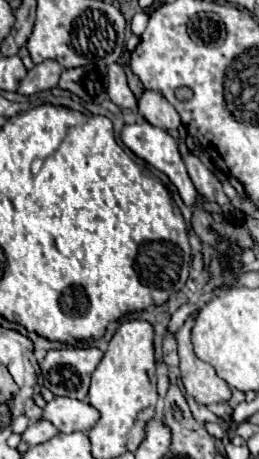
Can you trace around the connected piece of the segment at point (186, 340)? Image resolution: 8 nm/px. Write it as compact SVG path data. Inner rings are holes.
M190 317L184 327L176 333L178 339L178 355L180 355L180 377L188 395L196 399L200 405L226 403L232 397L232 389L224 379L220 379L212 365L200 361L192 351L190 331L194 317Z

